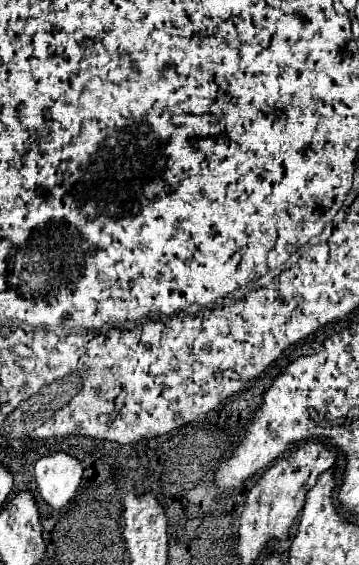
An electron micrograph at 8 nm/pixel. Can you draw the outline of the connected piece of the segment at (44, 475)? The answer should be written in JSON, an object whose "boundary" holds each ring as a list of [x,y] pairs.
{"boundary":[[[52,453],[36,461],[34,477],[42,501],[50,509],[62,509],[74,499],[78,491],[82,465],[78,459],[66,453]]]}

